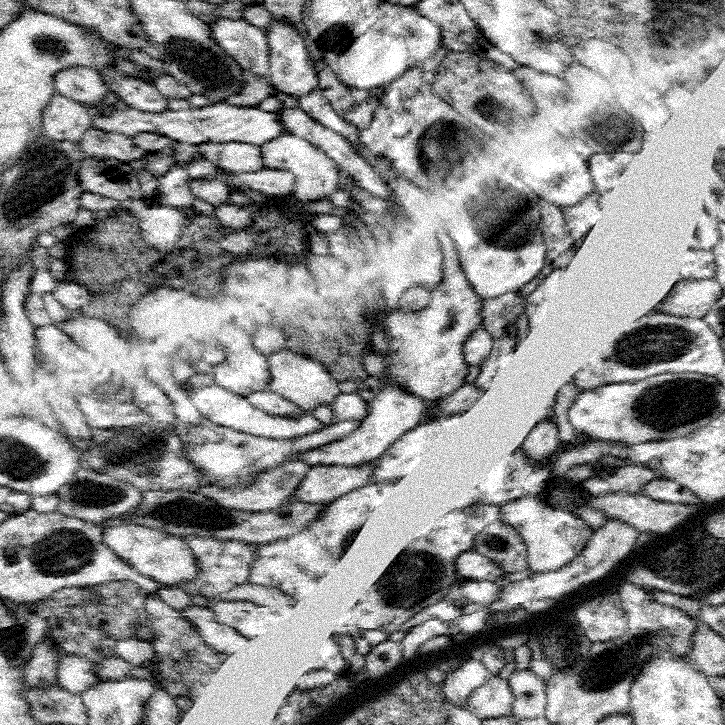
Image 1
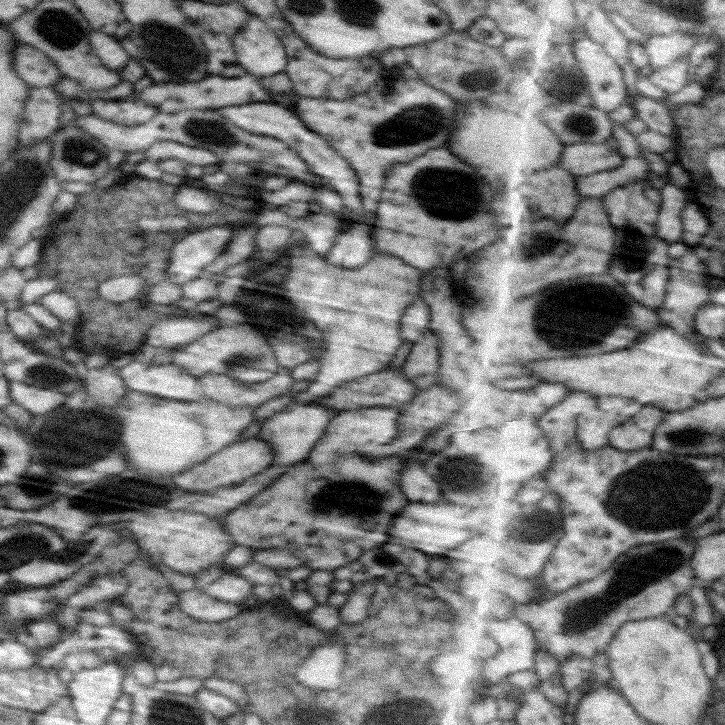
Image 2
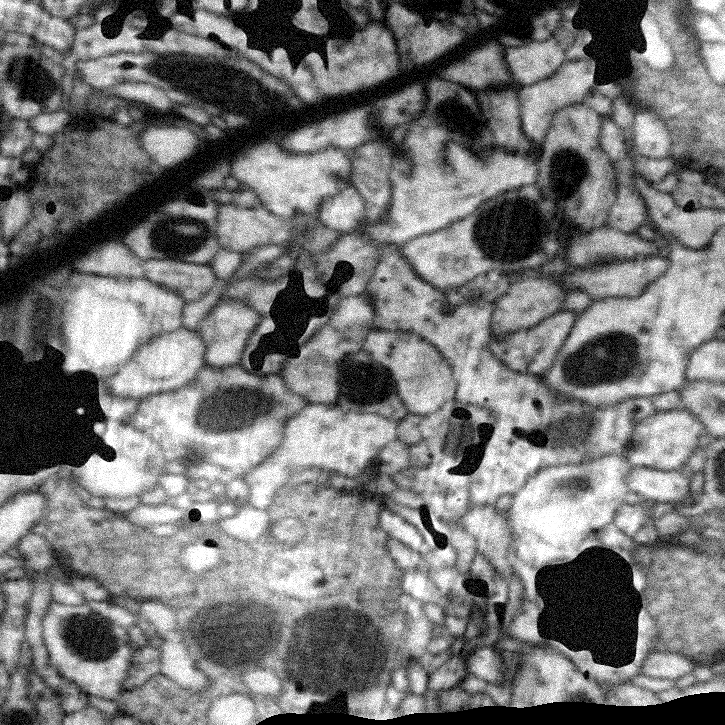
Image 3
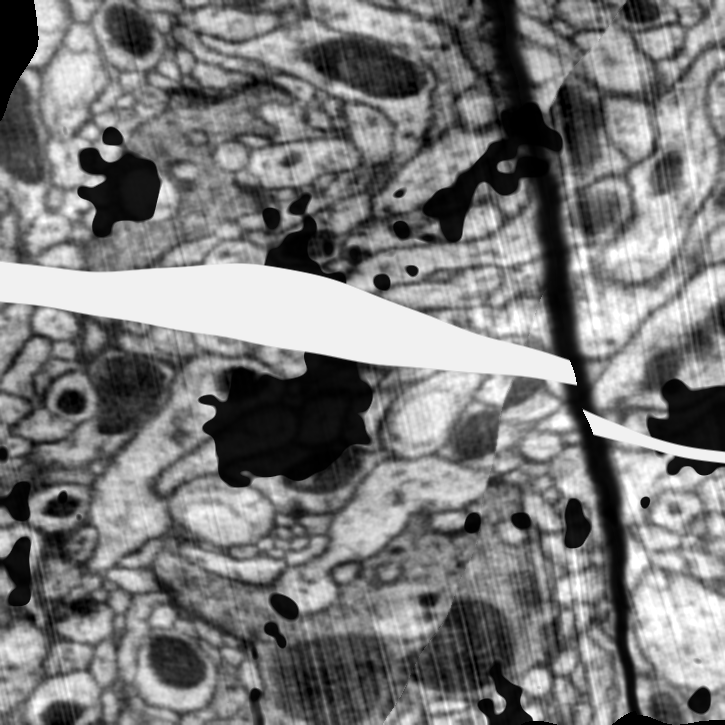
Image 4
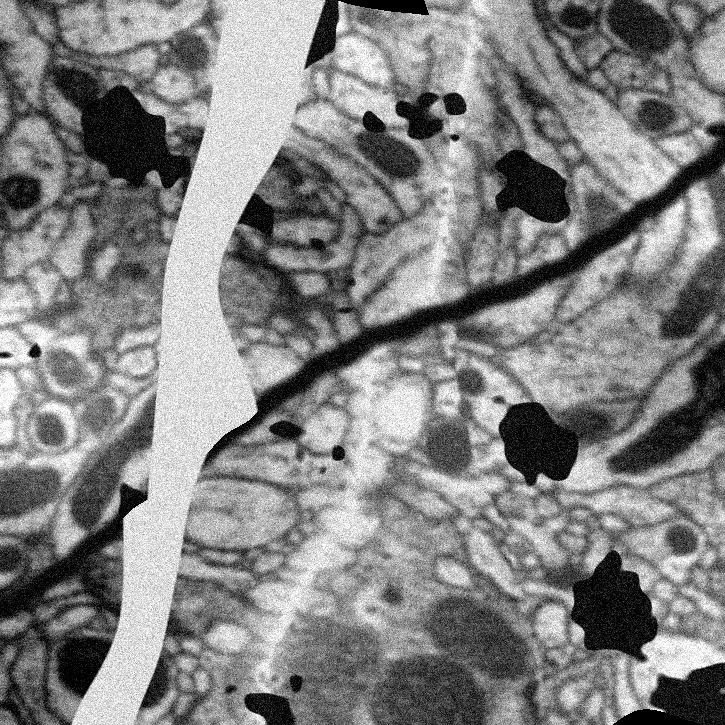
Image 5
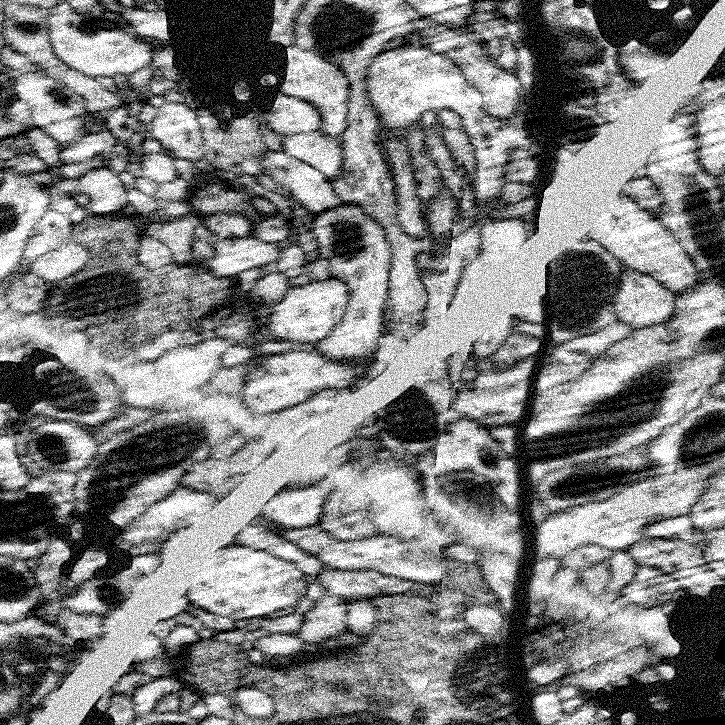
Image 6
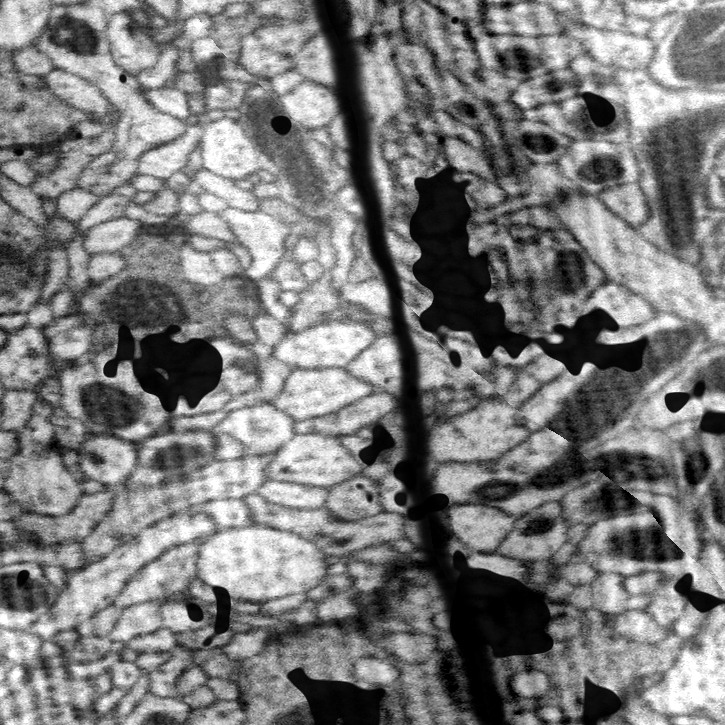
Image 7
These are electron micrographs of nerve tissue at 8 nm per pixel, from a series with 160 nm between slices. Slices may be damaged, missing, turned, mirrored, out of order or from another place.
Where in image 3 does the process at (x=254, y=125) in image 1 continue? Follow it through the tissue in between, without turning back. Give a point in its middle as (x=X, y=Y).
(x=339, y=78)

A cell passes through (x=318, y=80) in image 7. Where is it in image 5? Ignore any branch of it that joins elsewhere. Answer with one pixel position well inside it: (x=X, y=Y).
(x=357, y=57)

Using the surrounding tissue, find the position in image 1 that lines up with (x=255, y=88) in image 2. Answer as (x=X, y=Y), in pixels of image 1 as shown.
(x=299, y=123)

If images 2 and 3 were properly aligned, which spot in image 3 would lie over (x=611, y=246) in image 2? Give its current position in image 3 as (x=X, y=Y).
(x=547, y=145)

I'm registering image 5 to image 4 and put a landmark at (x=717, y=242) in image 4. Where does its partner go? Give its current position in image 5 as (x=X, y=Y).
(x=713, y=300)

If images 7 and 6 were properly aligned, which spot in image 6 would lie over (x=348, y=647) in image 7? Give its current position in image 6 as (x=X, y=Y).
(x=356, y=676)

